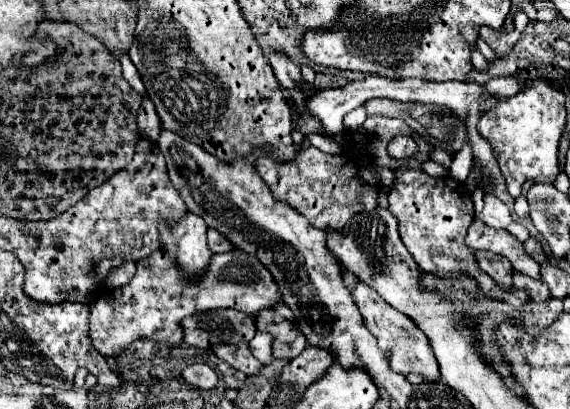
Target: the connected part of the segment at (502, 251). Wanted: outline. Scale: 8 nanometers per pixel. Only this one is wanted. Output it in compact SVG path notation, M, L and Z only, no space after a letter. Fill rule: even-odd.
M476 219L466 235L466 245L472 249L486 249L510 259L516 271L522 271L530 277L540 277L538 263L524 251L522 243L510 235L506 229L492 229L480 219Z

